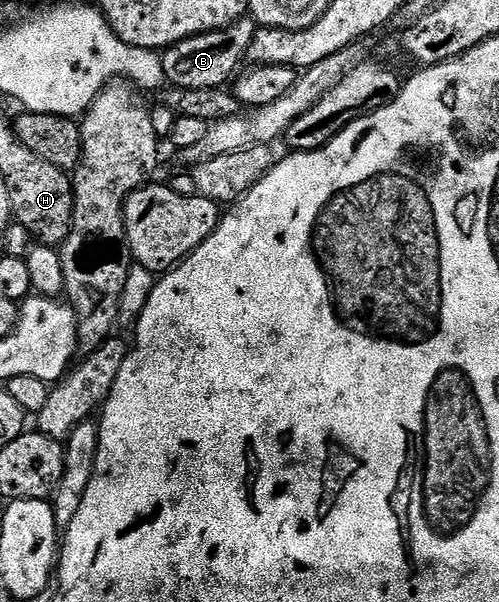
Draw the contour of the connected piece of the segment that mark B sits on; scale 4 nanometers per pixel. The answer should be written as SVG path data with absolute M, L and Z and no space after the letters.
M246 16L230 26L224 26L221 30L196 34L176 42L161 54L166 83L178 90L224 87L238 73L237 65L240 64L241 58L243 62L248 55L251 36L255 36L257 29L252 17Z

